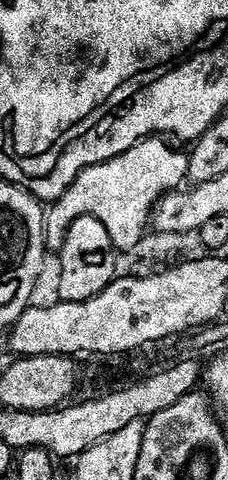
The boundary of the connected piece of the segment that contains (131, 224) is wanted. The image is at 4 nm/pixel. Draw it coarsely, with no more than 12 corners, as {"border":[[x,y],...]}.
{"border":[[164,138],[82,170],[47,209],[60,253],[78,218],[135,253],[162,197],[188,180],[189,153]]}

